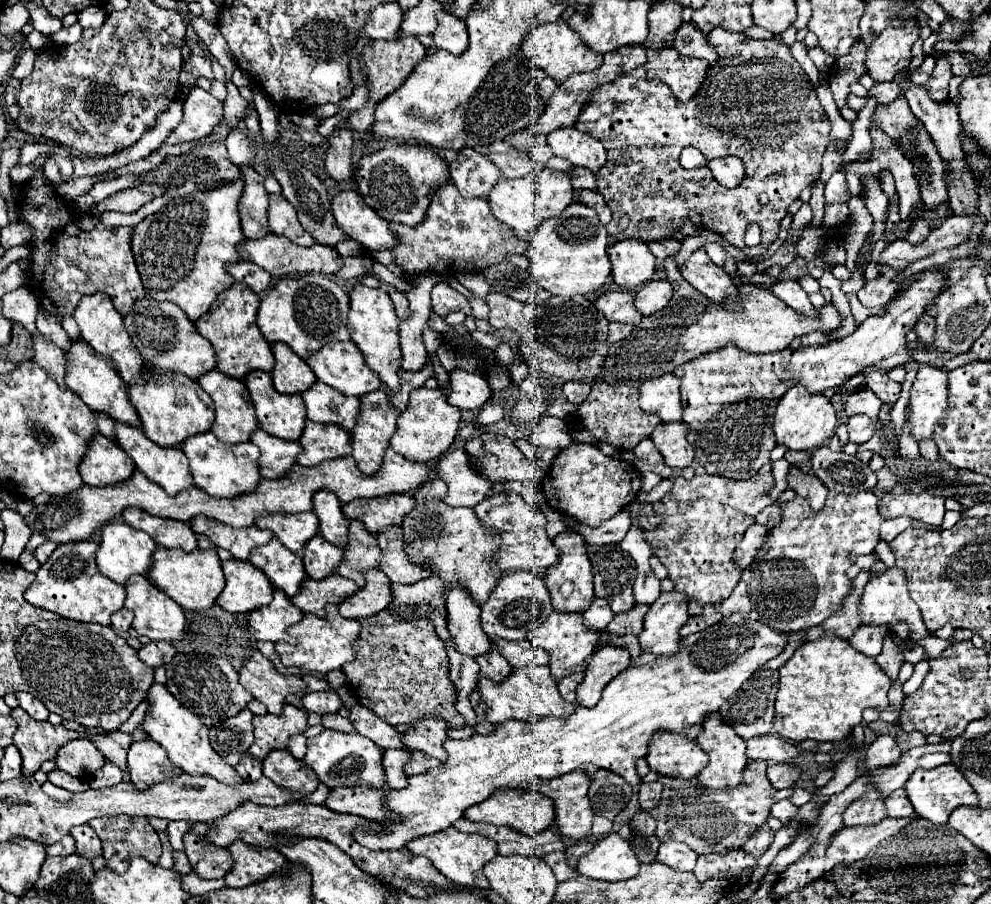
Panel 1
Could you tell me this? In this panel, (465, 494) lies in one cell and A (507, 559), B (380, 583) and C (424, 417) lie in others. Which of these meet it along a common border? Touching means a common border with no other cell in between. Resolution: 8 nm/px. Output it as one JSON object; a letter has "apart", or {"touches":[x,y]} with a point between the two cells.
{"A":{"touches":[482,500]},"B":"apart","C":{"touches":[447,451]}}

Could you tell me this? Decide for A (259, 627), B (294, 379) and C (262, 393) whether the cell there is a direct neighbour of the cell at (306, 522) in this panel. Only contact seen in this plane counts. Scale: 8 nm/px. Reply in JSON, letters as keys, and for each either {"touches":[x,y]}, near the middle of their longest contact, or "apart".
{"A":"apart","B":"apart","C":"apart"}

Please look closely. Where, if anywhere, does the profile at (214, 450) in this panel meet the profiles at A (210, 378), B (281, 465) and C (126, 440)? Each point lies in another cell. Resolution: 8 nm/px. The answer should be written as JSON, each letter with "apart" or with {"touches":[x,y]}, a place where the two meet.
{"A":{"touches":[226,442]},"B":{"touches":[259,456]},"C":{"touches":[188,465]}}

